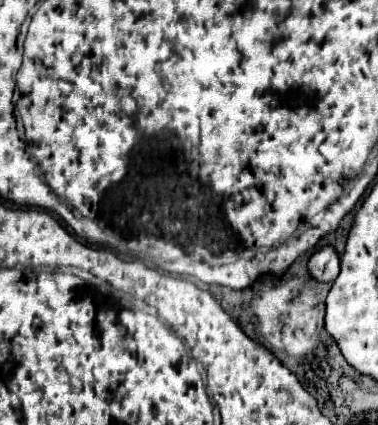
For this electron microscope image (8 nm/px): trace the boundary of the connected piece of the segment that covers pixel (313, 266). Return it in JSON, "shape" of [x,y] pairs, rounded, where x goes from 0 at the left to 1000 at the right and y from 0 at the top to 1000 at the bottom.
{"shape":[[[857,581],[857,586],[836,591],[815,614],[815,642],[831,661],[852,661],[852,666],[884,661],[894,638],[899,638],[894,600],[878,581]]]}

